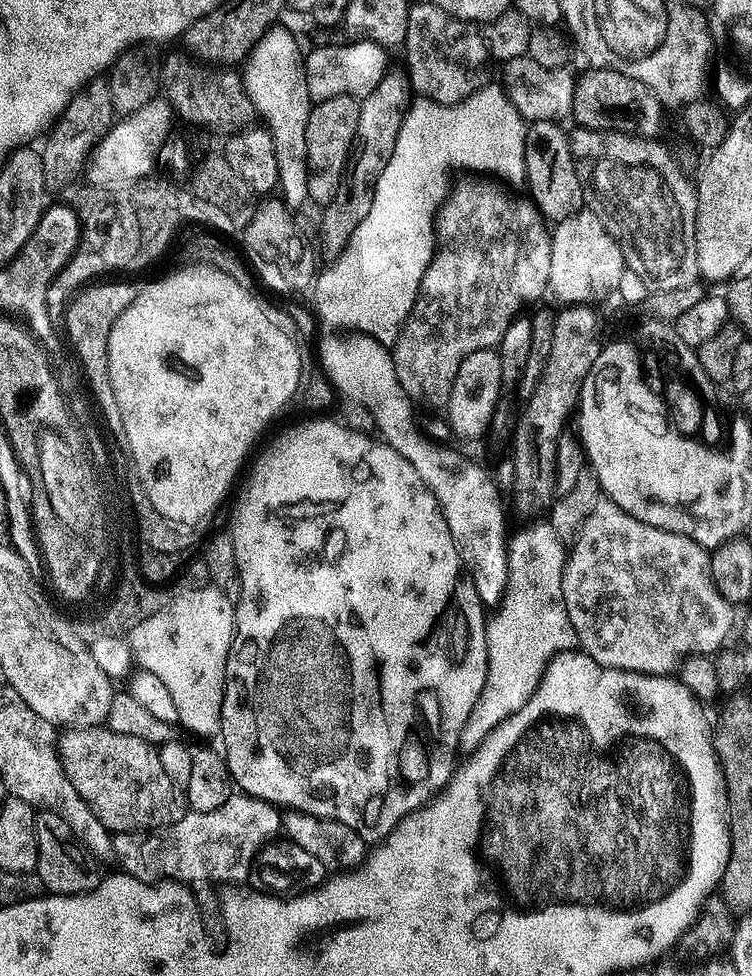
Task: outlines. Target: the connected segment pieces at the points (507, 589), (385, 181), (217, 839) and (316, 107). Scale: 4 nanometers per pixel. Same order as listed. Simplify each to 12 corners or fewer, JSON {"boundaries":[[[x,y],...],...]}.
{"boundaries":[[[544,522],[507,547],[472,720],[499,722],[577,647],[566,544]],[[499,83],[413,99],[374,206],[310,289],[395,344],[436,248],[448,168],[523,173]],[[234,794],[155,830],[117,832],[119,871],[147,884],[249,879],[282,828]],[[360,100],[313,103],[308,199],[335,200],[356,141]]]}

